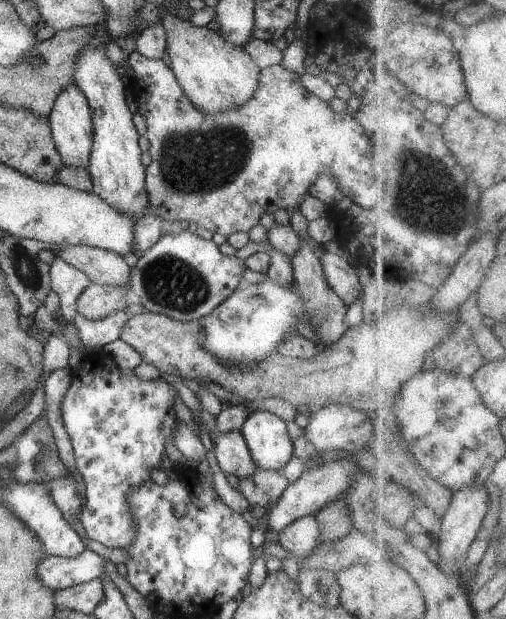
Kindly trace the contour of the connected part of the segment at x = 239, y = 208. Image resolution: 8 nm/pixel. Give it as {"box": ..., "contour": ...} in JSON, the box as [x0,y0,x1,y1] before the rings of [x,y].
{"box":[127,51,373,234],"contour":[[[134,51],[127,56],[131,78],[140,82],[138,110],[146,124],[151,162],[145,168],[149,208],[165,225],[190,222],[214,234],[247,233],[259,224],[263,214],[287,210],[291,216],[299,210],[309,188],[322,174],[330,174],[340,192],[354,204],[368,207],[372,202],[373,170],[370,139],[351,111],[337,113],[328,101],[308,93],[293,72],[282,65],[260,69],[255,94],[235,109],[221,113],[205,113],[194,106],[180,86],[172,69],[158,59],[149,59]]]}

